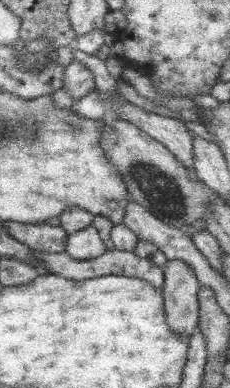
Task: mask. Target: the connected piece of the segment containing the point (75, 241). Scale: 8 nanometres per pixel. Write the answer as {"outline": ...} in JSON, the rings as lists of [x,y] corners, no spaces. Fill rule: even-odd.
{"outline":[[[92,224],[67,235],[65,252],[76,260],[90,260],[101,256],[106,250],[97,228]]]}

